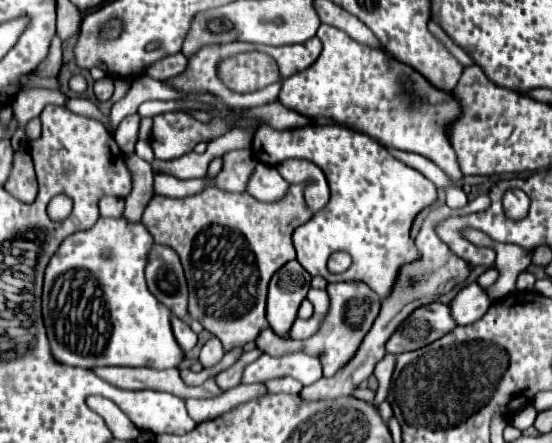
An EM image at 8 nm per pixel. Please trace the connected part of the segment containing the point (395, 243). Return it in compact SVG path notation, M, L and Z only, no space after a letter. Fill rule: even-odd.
M312 123L285 130L262 125L253 136L251 150L259 162L269 166L277 166L289 158L305 158L325 172L331 188L327 206L293 232L299 264L311 276L323 276L327 282L365 282L375 294L387 298L399 270L421 256L409 232L417 214L435 204L435 184L394 158L377 140L337 124ZM335 250L349 252L353 268L343 274L331 274L327 260Z

